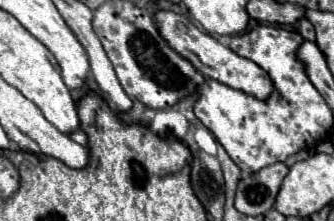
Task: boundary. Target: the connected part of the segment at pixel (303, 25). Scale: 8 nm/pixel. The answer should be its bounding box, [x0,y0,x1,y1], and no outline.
[296,19,315,42]

